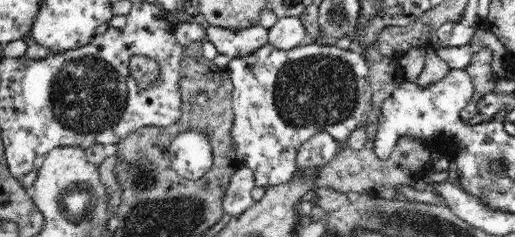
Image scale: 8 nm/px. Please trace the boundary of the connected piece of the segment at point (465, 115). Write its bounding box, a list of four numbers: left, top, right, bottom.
[461,47,497,122]

